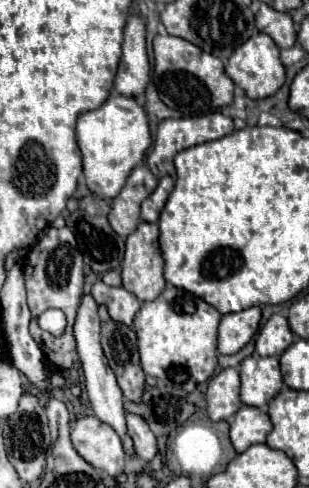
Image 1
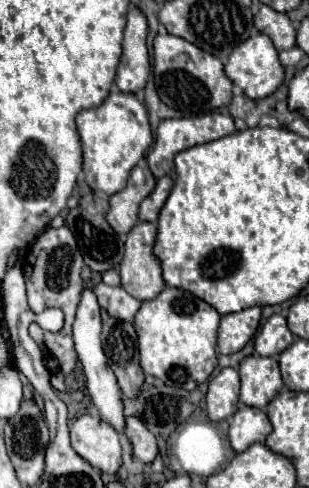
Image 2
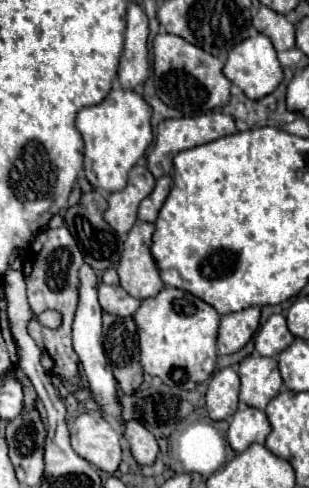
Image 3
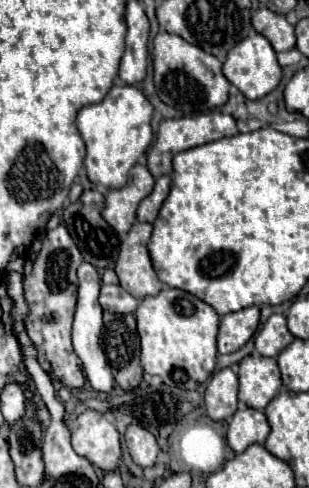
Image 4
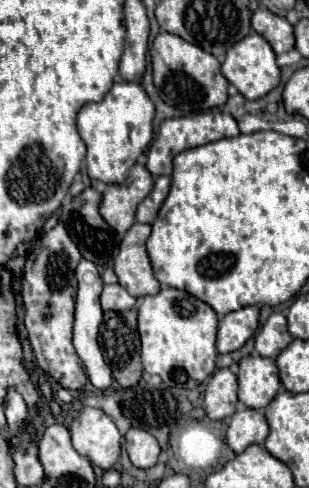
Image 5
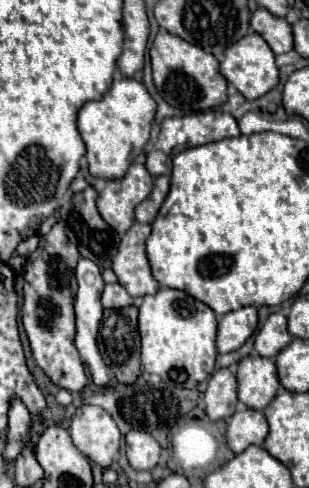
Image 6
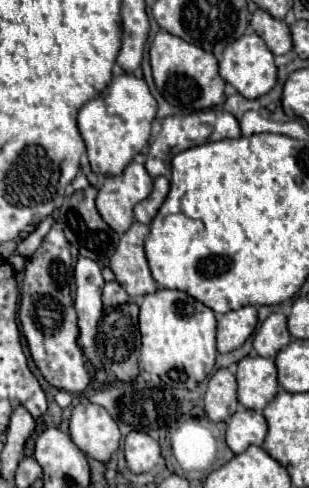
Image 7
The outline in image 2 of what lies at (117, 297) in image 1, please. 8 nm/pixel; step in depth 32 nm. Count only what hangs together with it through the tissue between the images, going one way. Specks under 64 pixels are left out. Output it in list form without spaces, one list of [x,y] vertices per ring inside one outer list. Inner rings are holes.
[[[98,282],[94,286],[94,294],[98,298],[98,304],[106,308],[106,312],[122,322],[132,322],[134,314],[140,310],[140,300],[130,296],[122,286],[108,286],[104,282]]]

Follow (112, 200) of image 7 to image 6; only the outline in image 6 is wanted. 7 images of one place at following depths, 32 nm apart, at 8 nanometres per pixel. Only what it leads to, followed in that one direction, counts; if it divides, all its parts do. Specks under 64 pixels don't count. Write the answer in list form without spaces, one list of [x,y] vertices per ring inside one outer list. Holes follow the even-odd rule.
[[[134,162],[122,180],[108,180],[98,198],[100,216],[122,236],[134,224],[134,208],[152,192],[154,178]]]

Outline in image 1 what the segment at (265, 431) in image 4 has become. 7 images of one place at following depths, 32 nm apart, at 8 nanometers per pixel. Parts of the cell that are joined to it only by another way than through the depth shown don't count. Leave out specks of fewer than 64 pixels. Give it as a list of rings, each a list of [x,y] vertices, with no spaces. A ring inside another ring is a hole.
[[[242,406],[230,424],[230,440],[236,452],[244,452],[252,444],[266,442],[266,436],[272,430],[270,416],[262,408]]]

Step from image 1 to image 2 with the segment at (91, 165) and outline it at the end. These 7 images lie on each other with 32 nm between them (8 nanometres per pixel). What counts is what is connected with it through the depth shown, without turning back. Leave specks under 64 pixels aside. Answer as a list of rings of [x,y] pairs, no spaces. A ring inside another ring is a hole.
[[[110,92],[110,96],[98,108],[82,110],[76,118],[76,124],[82,144],[86,184],[94,192],[104,192],[106,196],[120,192],[128,180],[130,170],[144,158],[152,144],[146,106],[134,94]]]

